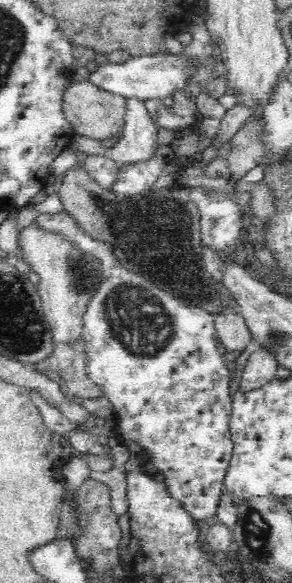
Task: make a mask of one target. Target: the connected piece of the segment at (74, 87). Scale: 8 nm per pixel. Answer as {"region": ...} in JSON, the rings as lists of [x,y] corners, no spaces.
{"region":[[[72,81],[65,95],[63,103],[65,117],[69,122],[72,134],[96,140],[121,140],[124,133],[124,118],[128,113],[127,99],[102,90],[89,81]]]}

